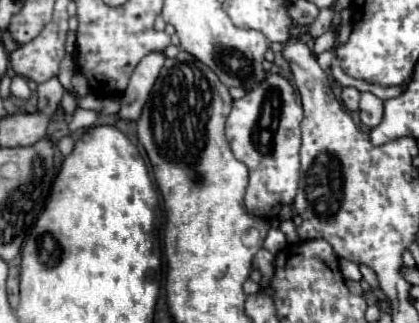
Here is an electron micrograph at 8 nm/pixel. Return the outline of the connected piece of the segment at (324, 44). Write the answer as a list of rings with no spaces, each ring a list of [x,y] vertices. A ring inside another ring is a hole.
[[[329,30],[327,34],[323,34],[321,38],[317,38],[317,40],[315,40],[313,52],[315,52],[315,54],[323,54],[325,50],[329,50],[329,48],[333,46],[333,40],[335,40],[335,34],[333,34],[333,30]]]

